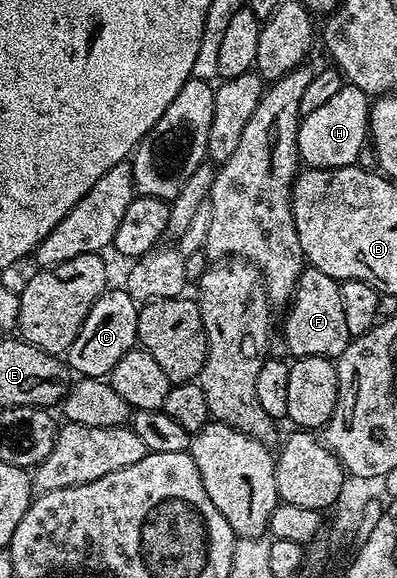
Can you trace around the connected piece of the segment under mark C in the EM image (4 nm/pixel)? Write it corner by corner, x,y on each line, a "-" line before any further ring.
124,289
105,290
90,308
78,336
74,336
74,344
66,352
67,365
73,371
76,369
80,378
107,379
114,364
137,345
139,315
138,303

